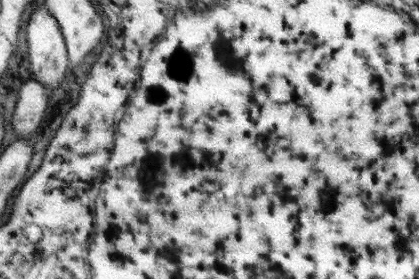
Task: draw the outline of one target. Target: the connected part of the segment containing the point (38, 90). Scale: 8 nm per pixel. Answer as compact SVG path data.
M28 80L20 88L18 102L12 116L12 128L16 138L32 138L45 116L49 101L49 91L44 84Z

